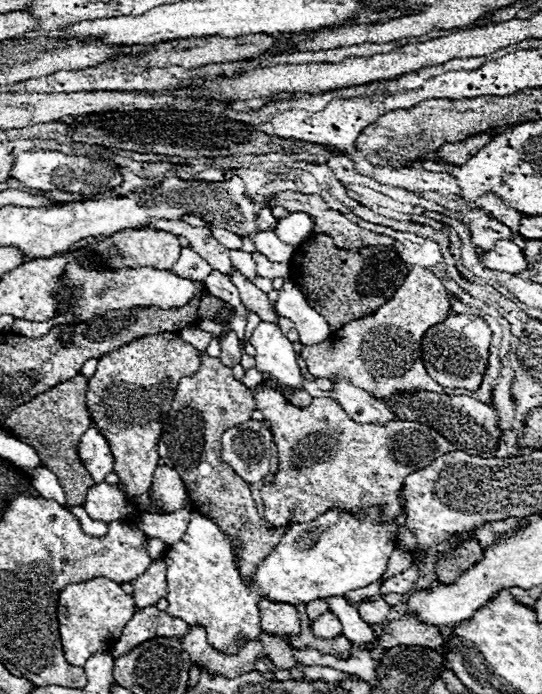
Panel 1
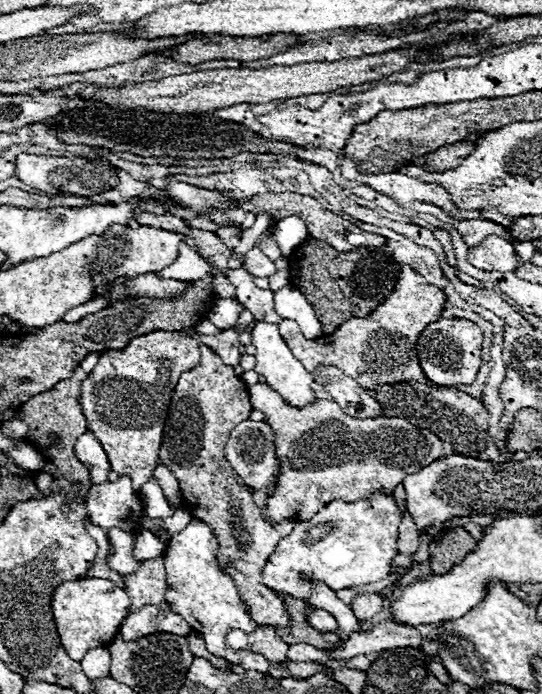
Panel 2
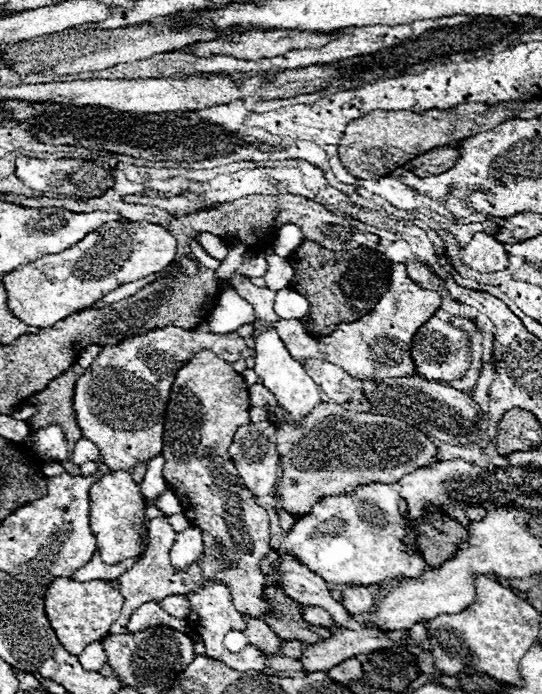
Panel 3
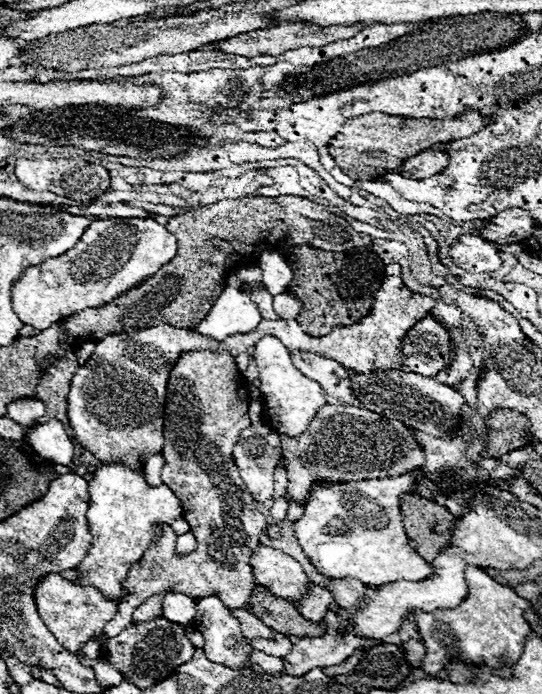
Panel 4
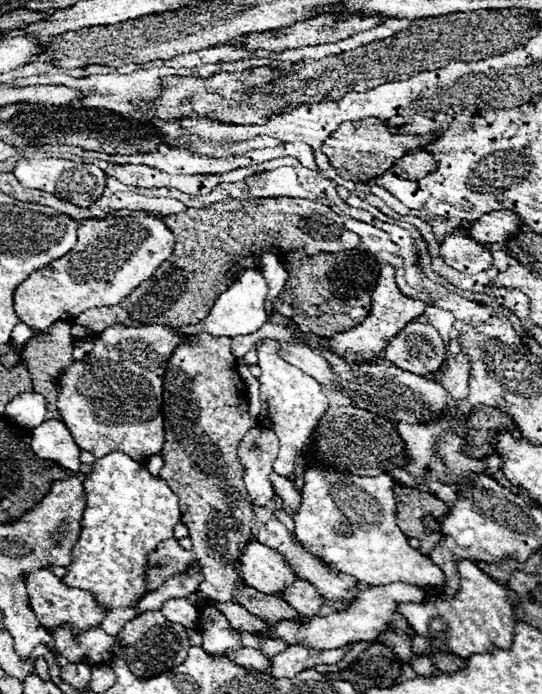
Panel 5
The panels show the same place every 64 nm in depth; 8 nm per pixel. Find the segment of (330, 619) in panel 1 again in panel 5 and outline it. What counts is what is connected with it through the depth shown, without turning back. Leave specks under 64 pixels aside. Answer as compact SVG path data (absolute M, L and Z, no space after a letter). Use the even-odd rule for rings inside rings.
M296 580L290 586L286 586L282 592L282 598L300 614L300 616L314 616L318 614L324 598L316 592L316 588L304 580Z

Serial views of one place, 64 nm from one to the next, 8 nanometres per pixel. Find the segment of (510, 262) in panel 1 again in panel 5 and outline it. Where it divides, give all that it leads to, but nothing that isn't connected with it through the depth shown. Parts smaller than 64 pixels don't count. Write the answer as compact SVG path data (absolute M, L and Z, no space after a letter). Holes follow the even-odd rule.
M450 234L440 242L440 256L448 266L464 274L478 274L492 266L492 256L482 244L458 234Z

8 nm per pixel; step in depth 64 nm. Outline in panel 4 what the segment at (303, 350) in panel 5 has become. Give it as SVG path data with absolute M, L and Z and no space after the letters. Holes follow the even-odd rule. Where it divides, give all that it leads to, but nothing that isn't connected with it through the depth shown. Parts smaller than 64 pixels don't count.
M290 352L290 358L292 364L296 364L296 368L300 368L300 372L304 372L308 378L316 380L328 396L340 398L348 406L358 404L350 388L348 372L338 362L322 358L312 352Z

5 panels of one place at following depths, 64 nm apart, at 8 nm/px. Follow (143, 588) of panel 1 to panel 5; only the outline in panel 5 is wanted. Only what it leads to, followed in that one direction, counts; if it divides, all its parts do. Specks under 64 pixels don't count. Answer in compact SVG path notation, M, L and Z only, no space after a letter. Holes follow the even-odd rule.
M198 332L198 334L192 334L188 340L190 340L188 344L180 344L174 348L164 372L162 414L164 414L166 444L160 452L164 458L160 476L180 498L178 502L180 514L182 514L182 522L188 528L188 536L192 538L192 550L188 552L180 548L178 540L174 538L168 542L160 542L148 556L148 592L160 586L168 576L184 570L190 560L196 560L204 572L204 582L200 584L198 592L214 600L236 600L234 584L242 582L242 578L236 574L236 562L238 562L240 550L252 538L252 530L244 530L244 528L250 528L254 522L252 500L244 486L244 466L236 450L240 440L246 436L246 432L256 426L256 420L248 414L248 390L236 370L236 358L230 352L230 338L224 338L224 336L214 338L206 332ZM128 606L128 608L116 608L116 610L110 610L110 612L106 614L106 618L104 618L104 622L102 622L100 626L104 628L104 632L116 636L116 634L122 630L122 626L124 626L128 620L132 620L134 616L136 616L134 606Z

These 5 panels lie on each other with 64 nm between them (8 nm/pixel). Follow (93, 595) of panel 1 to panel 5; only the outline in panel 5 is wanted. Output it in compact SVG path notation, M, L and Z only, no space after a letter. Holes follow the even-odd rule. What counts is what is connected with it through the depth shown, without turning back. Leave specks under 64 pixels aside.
M36 570L36 572L30 572L24 580L26 584L26 590L28 590L28 596L32 600L32 608L36 610L36 616L38 620L44 624L44 626L60 626L60 624L74 624L78 626L80 630L88 628L88 626L98 626L102 622L102 618L106 616L106 610L98 608L92 594L84 592L84 590L78 590L78 588L68 588L66 584L60 582L58 576L54 576L50 570Z

